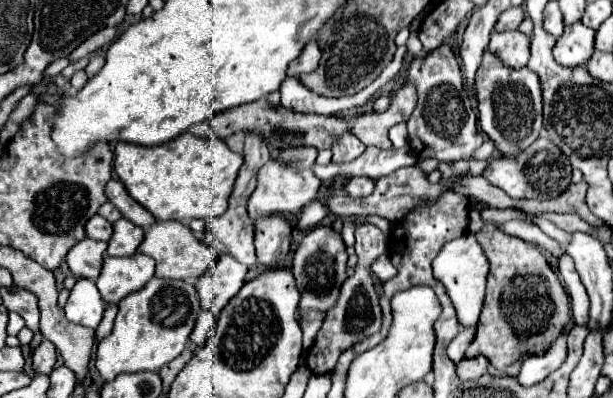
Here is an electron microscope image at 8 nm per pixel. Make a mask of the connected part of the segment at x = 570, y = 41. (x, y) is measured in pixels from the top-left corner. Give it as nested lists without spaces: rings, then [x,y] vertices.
[[[581,21],[565,27],[565,33],[557,39],[557,45],[553,49],[555,61],[563,67],[577,67],[587,63],[595,47],[593,39],[595,31],[585,27]]]

